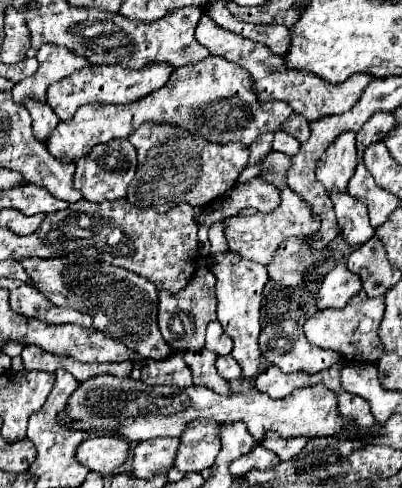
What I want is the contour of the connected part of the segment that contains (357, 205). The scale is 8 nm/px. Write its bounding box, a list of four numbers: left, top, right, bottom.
[332,193,374,245]

